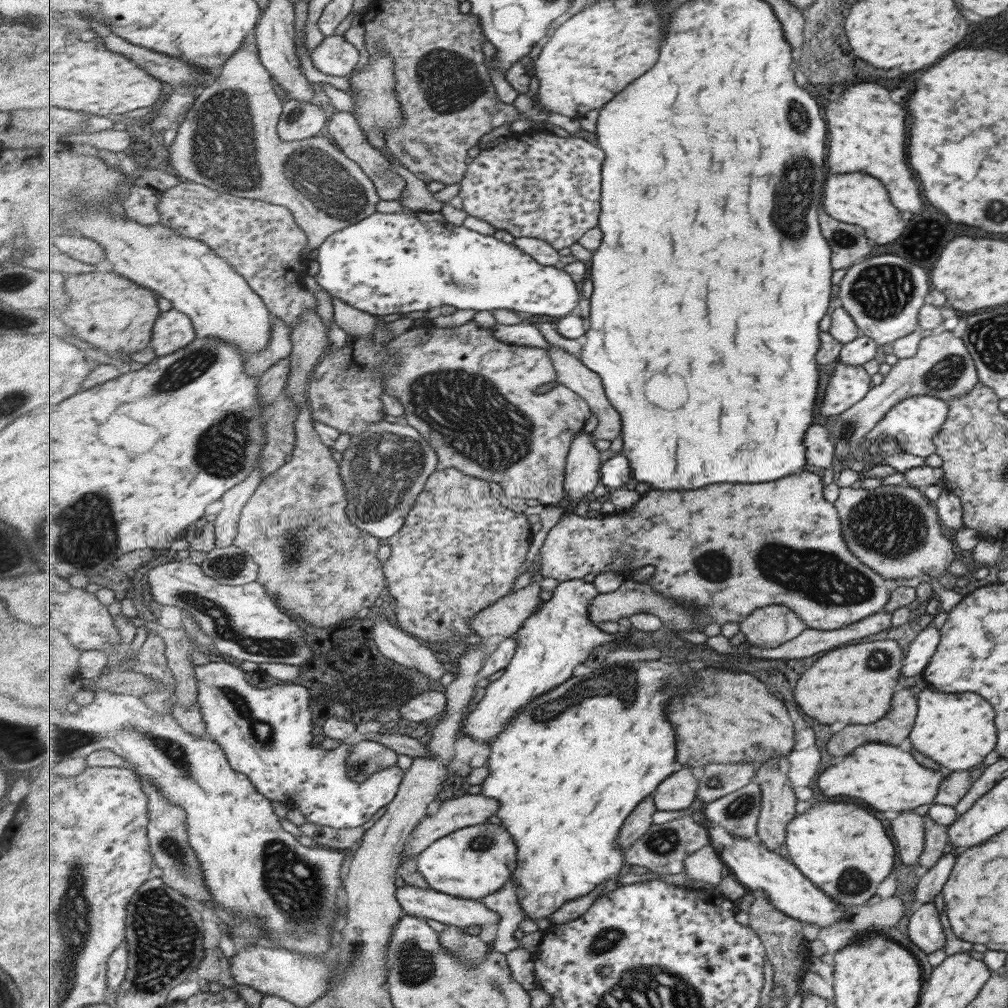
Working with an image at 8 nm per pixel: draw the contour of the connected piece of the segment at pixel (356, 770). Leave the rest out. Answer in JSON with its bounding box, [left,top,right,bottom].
[348,739,395,782]

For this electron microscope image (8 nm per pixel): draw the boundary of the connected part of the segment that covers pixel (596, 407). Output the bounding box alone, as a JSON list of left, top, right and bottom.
[548,345,622,441]

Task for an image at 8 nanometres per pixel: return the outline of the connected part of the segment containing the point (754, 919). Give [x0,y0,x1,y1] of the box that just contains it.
[748,896,807,1001]

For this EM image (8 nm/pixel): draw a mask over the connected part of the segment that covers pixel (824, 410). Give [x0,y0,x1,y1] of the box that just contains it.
[819,358,870,416]

